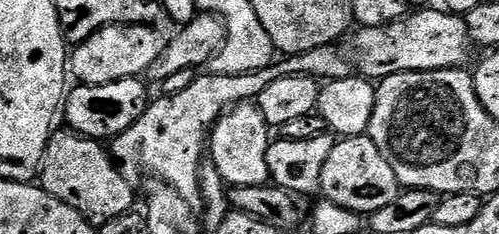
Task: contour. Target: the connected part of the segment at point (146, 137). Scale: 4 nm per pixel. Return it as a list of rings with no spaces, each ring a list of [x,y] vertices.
[[[332,44],[313,48],[304,54],[292,54],[283,63],[266,66],[263,70],[249,72],[248,74],[212,74],[210,72],[200,73],[185,88],[185,92],[180,94],[169,94],[159,96],[159,99],[152,101],[148,105],[147,111],[142,114],[138,122],[134,122],[124,134],[118,134],[117,137],[110,139],[109,153],[119,170],[125,176],[129,183],[138,183],[138,178],[146,179],[150,176],[152,179],[168,182],[173,189],[184,196],[193,196],[199,194],[199,171],[205,161],[205,147],[209,142],[209,131],[222,114],[226,114],[232,106],[239,105],[240,102],[250,102],[258,99],[269,84],[278,78],[314,78],[316,80],[334,80],[336,78],[350,78],[353,74],[353,62],[350,57],[347,58],[339,51],[338,45]]]

